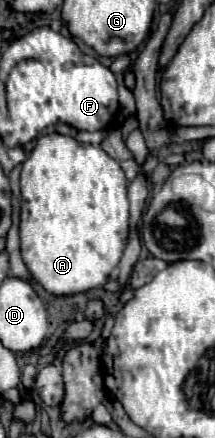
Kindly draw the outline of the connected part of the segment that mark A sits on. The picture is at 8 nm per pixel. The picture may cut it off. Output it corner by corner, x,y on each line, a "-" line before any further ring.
57,132
53,134
45,134
39,136
35,142
35,148
31,150
31,154
27,156
27,160
23,162
23,170
21,170
21,224
19,224
19,232
21,232
21,256
23,262
31,274
31,278
35,282
39,282
47,292
55,294
55,296
71,296
71,294
79,294
79,292
87,292
91,288
101,288
105,286
109,274
113,272
113,268
119,264
121,254
125,250
127,244
127,236
129,236
129,200
127,200
127,178
119,166
119,162
115,162
103,148
99,146
91,146
91,144
81,144
71,136
61,136

